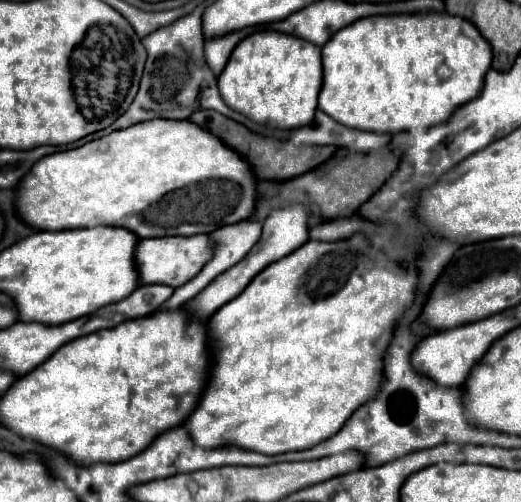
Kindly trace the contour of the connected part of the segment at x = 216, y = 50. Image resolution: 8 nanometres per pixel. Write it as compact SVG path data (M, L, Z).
M247 29L217 37L217 39L209 39L205 43L205 61L209 65L209 69L215 73L215 77L221 75L221 71L225 69L229 55L233 53L233 49L237 47L237 43L241 43L247 35Z

